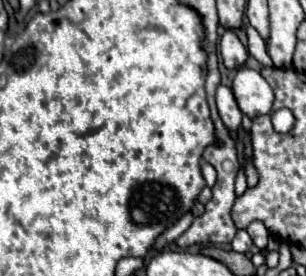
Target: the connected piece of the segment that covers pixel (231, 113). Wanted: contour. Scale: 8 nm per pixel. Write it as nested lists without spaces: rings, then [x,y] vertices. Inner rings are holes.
[[[220,86],[216,92],[216,106],[220,112],[220,118],[226,126],[226,130],[232,134],[232,138],[238,140],[238,130],[240,130],[240,122],[242,122],[242,112],[234,100],[234,94],[228,86]]]

